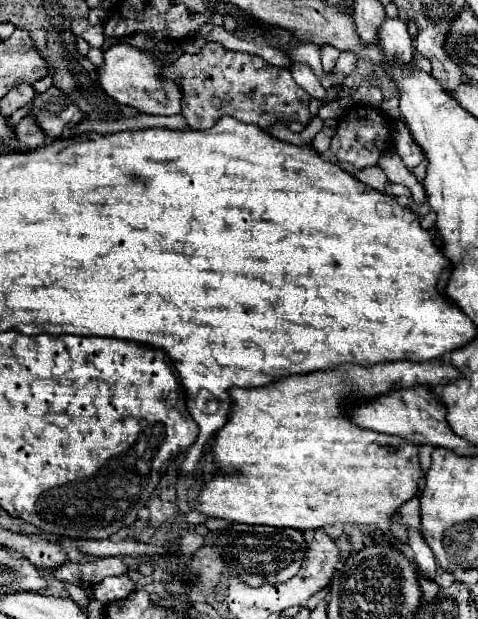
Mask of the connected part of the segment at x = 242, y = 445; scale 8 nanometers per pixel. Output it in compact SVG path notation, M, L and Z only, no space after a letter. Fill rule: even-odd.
M441 360L431 362L387 362L371 368L361 366L343 366L343 370L323 370L301 376L287 376L281 382L275 382L265 388L231 388L231 412L223 428L213 436L213 464L215 474L207 480L189 506L199 510L205 516L225 518L229 522L241 524L267 524L277 528L321 528L335 522L343 524L379 524L383 530L389 528L389 516L403 502L411 500L417 494L419 480L419 450L415 444L377 434L371 430L355 428L343 414L343 402L347 398L359 396L379 396L391 388L399 388L399 382L405 386L425 384L435 388L447 378L459 374L453 366L443 364Z

